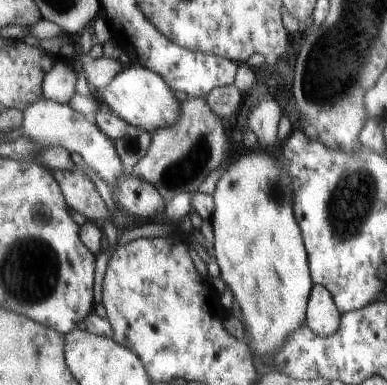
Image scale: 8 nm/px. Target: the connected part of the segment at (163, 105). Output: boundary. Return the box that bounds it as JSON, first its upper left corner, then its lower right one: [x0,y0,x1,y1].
[96,65,181,133]

